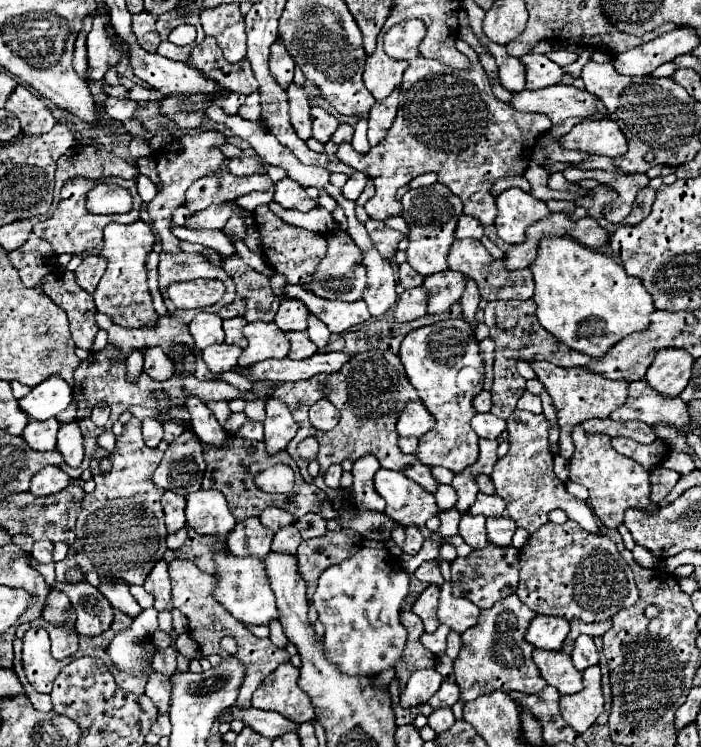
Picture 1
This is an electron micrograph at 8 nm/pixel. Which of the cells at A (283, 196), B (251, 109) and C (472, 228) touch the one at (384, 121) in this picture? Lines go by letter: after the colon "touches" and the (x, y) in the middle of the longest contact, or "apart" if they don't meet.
A: apart
B: apart
C: apart

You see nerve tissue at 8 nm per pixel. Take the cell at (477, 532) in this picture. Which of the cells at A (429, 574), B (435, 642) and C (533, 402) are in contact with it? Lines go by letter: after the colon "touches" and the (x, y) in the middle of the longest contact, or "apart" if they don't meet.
A: apart
B: apart
C: apart

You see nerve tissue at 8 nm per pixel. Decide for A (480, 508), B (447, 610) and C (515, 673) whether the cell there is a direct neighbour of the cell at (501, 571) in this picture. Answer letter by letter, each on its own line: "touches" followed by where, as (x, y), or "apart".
A: apart
B: touches (464, 597)
C: touches (497, 601)

